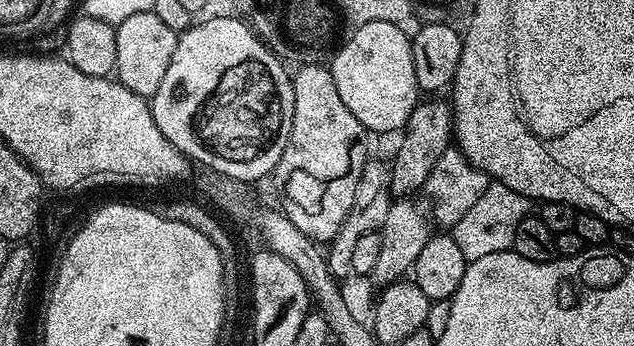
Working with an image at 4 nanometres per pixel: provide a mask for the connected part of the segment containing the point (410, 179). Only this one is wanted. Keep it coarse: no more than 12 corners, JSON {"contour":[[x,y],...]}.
{"contour":[[447,101],[417,103],[390,162],[393,197],[423,189],[453,132]]}

